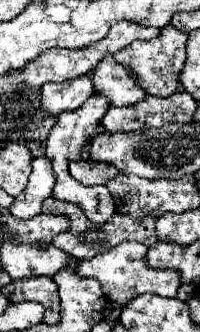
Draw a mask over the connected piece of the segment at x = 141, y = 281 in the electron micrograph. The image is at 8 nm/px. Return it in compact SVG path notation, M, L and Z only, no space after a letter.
M128 241L128 243L116 245L114 249L98 255L94 259L80 261L76 265L76 275L98 279L104 295L112 301L118 301L120 305L126 305L130 299L144 295L144 293L154 293L160 297L176 297L176 291L180 287L180 271L150 267L146 261L146 253L148 253L146 245L140 245L136 241Z

